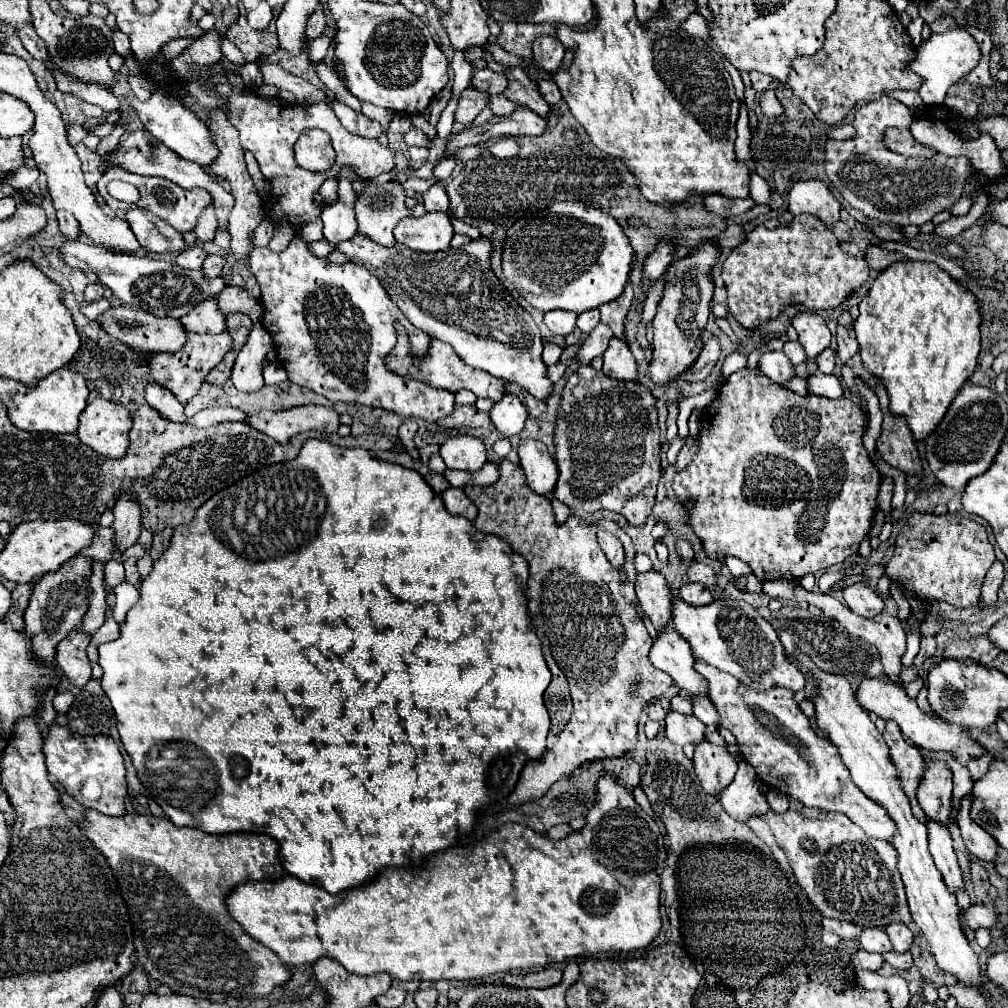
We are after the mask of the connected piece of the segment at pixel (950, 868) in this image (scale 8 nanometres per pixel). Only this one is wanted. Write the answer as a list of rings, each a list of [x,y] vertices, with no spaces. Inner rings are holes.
[[[928,821],[928,841],[930,841],[930,853],[934,857],[934,863],[942,873],[942,879],[950,889],[950,893],[964,891],[964,877],[962,877],[956,853],[952,849],[952,837],[946,831],[946,827],[934,821]]]

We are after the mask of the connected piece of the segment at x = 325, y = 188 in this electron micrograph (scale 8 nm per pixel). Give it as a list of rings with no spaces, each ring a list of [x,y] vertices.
[[[332,177],[326,179],[322,183],[322,187],[320,187],[320,195],[322,195],[322,201],[324,201],[326,207],[334,205],[338,201],[338,181],[332,179]]]

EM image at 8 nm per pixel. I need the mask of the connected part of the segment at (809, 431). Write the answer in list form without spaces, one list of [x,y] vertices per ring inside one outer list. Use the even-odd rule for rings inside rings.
[[[746,367],[746,369],[740,369],[740,371],[732,373],[728,377],[728,381],[722,385],[722,389],[718,391],[716,399],[702,411],[702,425],[700,425],[700,433],[698,433],[698,451],[696,451],[692,463],[682,473],[676,473],[676,477],[672,481],[674,493],[682,501],[682,505],[686,505],[690,499],[694,499],[694,507],[692,509],[684,507],[684,513],[686,513],[688,525],[692,527],[696,537],[702,541],[702,547],[704,547],[706,555],[710,559],[718,559],[718,555],[738,557],[744,563],[748,563],[752,573],[762,581],[768,581],[768,579],[794,581],[794,579],[800,579],[806,573],[818,573],[818,571],[830,569],[830,567],[840,565],[846,559],[850,559],[852,551],[856,553],[860,543],[870,533],[872,517],[878,511],[876,497],[878,497],[878,489],[880,489],[880,483],[882,483],[882,475],[876,469],[876,465],[872,463],[872,459],[870,459],[870,455],[864,447],[864,441],[862,441],[862,437],[866,433],[866,427],[868,427],[868,415],[862,411],[862,407],[858,407],[848,397],[842,397],[838,401],[818,397],[818,395],[800,397],[800,395],[792,393],[790,389],[784,389],[784,387],[768,381],[758,367],[754,367],[754,369]],[[822,497],[830,497],[826,507],[820,507]]]

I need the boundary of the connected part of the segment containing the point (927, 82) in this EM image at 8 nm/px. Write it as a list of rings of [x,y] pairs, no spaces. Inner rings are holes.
[[[950,29],[946,33],[930,35],[930,39],[922,41],[916,49],[916,57],[906,65],[906,69],[922,77],[922,87],[918,93],[924,105],[936,105],[944,103],[948,87],[958,83],[968,71],[972,71],[978,65],[980,57],[982,53],[978,49],[978,43],[972,39],[972,35],[966,29]]]

